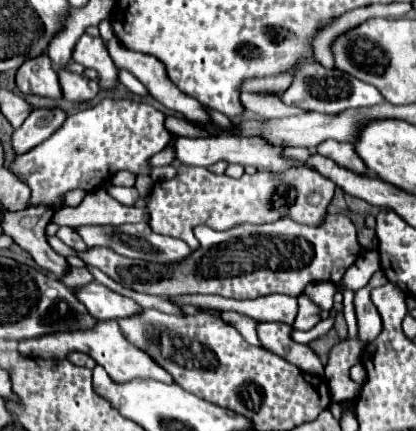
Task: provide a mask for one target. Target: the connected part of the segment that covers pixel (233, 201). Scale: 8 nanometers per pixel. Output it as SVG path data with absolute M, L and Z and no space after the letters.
M179 164L175 178L155 182L149 192L149 226L157 234L181 238L191 250L199 250L199 240L193 236L197 224L205 224L213 230L231 230L241 224L267 224L287 216L307 226L319 226L327 216L333 190L335 184L329 178L309 168L293 168L281 174L255 172L229 178L227 174L217 176L207 168Z

